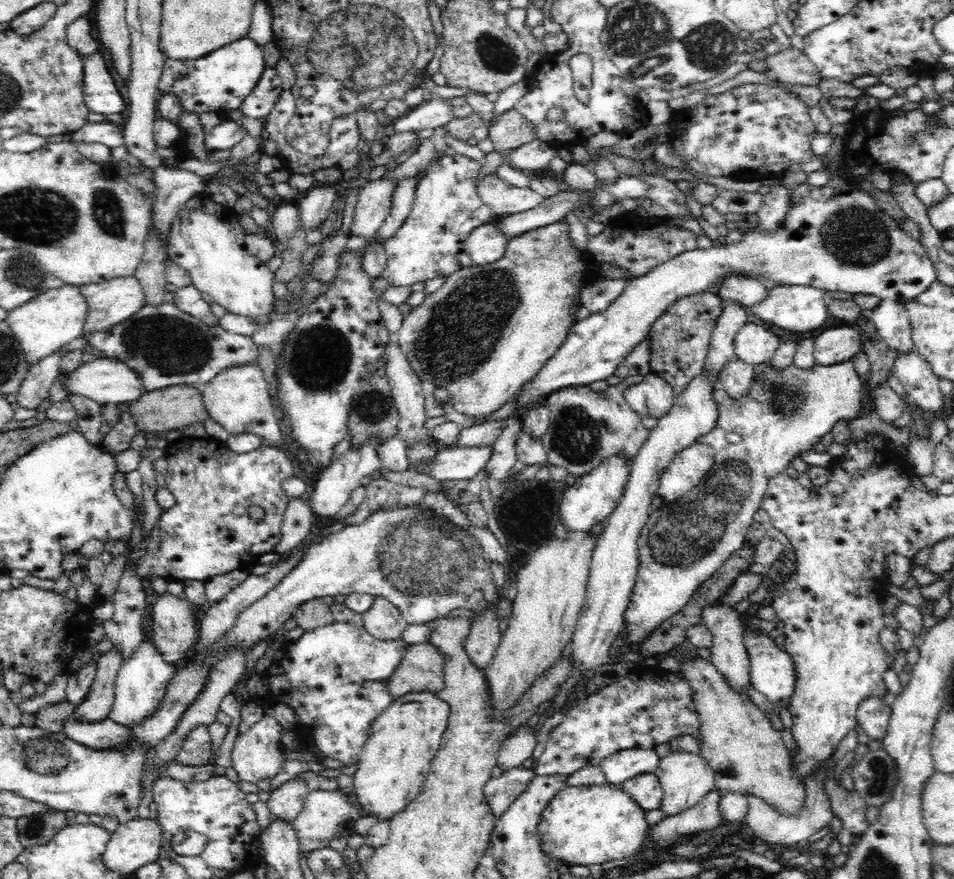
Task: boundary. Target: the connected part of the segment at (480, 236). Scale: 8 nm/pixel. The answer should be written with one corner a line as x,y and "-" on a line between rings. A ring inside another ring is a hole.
494,219
491,223
476,227
468,235
465,247
473,264
482,266
500,260
504,256
507,241

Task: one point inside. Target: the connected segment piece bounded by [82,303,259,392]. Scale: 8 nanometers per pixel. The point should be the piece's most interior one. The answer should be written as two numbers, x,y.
167,347

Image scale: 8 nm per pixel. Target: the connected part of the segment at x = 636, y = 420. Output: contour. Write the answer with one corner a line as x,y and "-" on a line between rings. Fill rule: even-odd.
636,374
619,383
611,381
603,391
592,390
586,385
566,387
545,396
543,401
550,409
549,426
540,439
547,462
566,468
578,478
610,456
619,454
624,460
632,460
650,430
642,425
642,417
629,407
623,394
627,386
643,381
644,377

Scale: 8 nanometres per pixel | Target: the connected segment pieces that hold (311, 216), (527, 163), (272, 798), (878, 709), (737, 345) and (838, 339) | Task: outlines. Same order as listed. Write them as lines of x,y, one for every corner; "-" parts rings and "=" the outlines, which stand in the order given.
315,184
314,187
305,191
299,199
300,222
303,223
304,231
308,229
318,229
320,224
326,220
333,202
341,193
339,184
333,186
322,186
=
538,140
512,149
508,163
517,171
546,169
556,155
557,148
=
295,776
276,789
272,789
267,800
268,808
275,818
294,825
296,816
300,814
307,794
308,785
=
878,696
866,698
857,710
857,722
872,740
883,739
889,727
890,716
891,707
=
747,322
737,332
733,343
735,357
738,360
757,368
762,368
772,358
772,355
776,352
781,342
778,335
772,333
772,331
770,332
770,330
766,330
766,326
762,328
762,326
758,326
758,323
=
850,323
824,328
814,341
815,364
833,365
850,360
862,350
858,328

